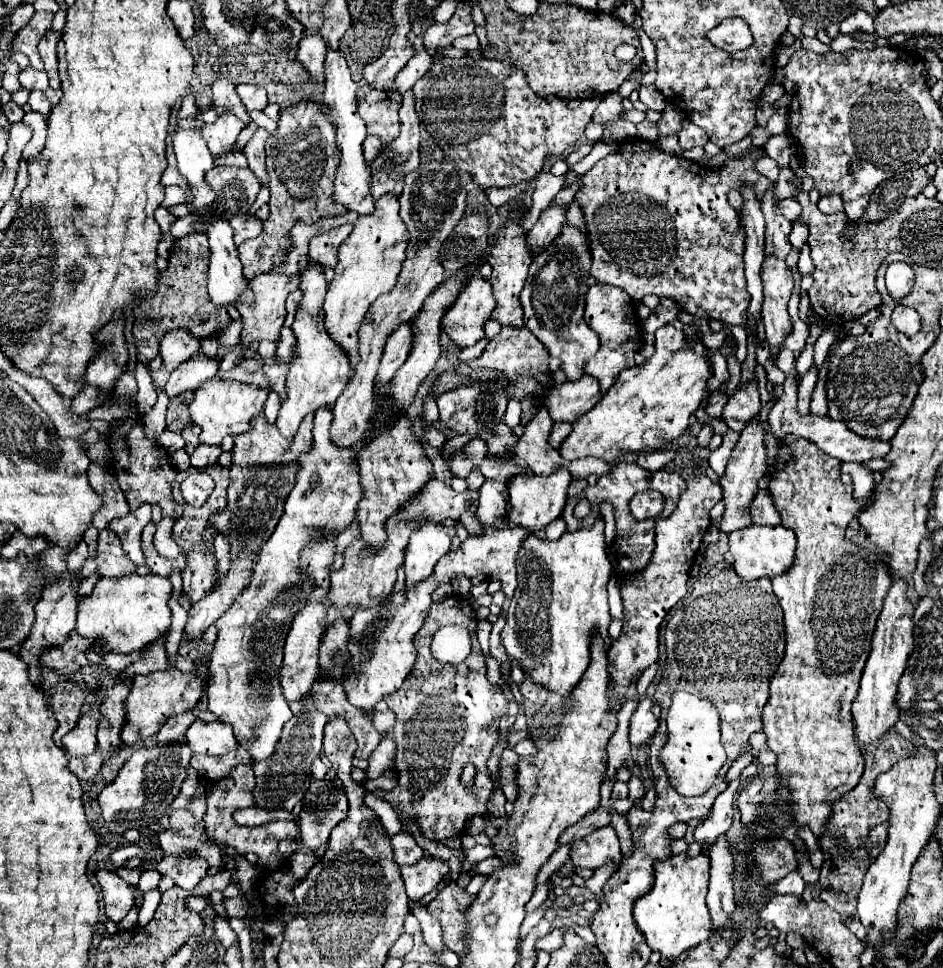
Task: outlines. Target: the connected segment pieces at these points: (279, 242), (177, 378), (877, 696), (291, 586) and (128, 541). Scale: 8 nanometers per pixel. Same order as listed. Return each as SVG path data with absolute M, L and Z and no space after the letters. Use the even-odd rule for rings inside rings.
M299 102L285 108L279 116L279 128L265 144L267 154L267 176L271 200L271 214L263 222L263 232L239 246L239 256L243 262L243 272L247 280L263 272L271 272L285 264L291 248L289 232L297 222L315 224L327 216L341 216L349 210L337 204L333 198L333 180L337 168L337 142L333 124L321 114L319 106L313 102Z
M197 352L193 358L189 358L185 364L171 372L165 384L165 394L169 396L169 400L173 400L185 392L195 392L205 380L217 374L217 368L219 368L217 358L209 358Z
M895 580L879 614L871 652L861 678L861 688L857 700L853 702L853 718L857 728L855 734L861 744L879 744L887 730L899 722L901 708L897 704L897 684L907 668L909 654L913 652L913 610L915 608L907 600L907 584L903 580Z
M321 406L315 412L311 454L301 456L295 488L285 502L285 512L275 532L259 552L251 582L215 622L219 636L209 660L209 712L233 726L237 742L247 748L253 762L261 762L275 752L283 724L293 716L279 688L279 668L293 616L315 590L315 582L301 572L301 550L315 540L327 540L343 532L355 520L357 506L365 496L355 450L333 444L329 436L331 424L333 410ZM313 476L317 476L317 484L313 484Z
M141 504L137 510L129 512L125 518L115 518L109 524L109 530L113 530L121 538L129 560L133 560L137 566L147 566L145 556L141 552L141 532L149 520L151 520L151 506Z

